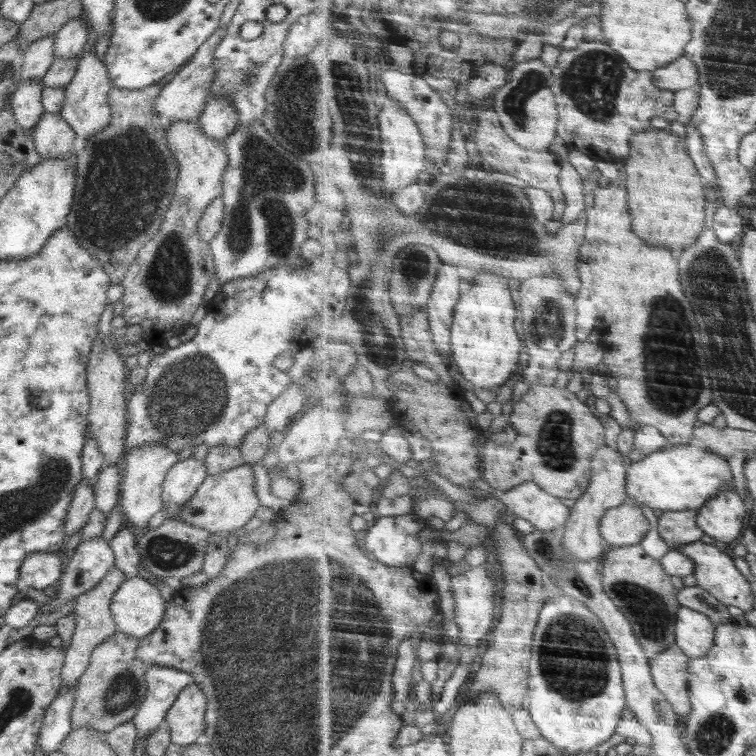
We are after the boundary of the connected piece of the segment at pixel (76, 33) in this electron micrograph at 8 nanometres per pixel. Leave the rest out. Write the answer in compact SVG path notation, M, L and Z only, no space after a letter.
M80 18L67 20L55 34L55 58L69 59L81 54L88 40L88 27Z

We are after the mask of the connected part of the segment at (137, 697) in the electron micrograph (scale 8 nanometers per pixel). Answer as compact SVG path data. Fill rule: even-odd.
M118 630L94 648L86 670L73 689L75 697L71 710L72 729L88 727L106 734L118 724L132 720L147 689L146 664L136 654L138 643L137 638Z

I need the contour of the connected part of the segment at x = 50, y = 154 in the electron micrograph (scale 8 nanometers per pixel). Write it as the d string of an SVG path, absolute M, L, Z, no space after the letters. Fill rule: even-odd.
M45 110L33 126L32 133L41 160L66 159L70 161L76 157L74 141L77 134L59 113L49 113Z

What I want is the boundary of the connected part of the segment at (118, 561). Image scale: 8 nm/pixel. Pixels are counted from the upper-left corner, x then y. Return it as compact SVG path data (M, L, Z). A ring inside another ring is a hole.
M124 521L115 536L109 540L109 547L113 550L115 558L114 567L124 573L124 580L138 575L141 556L136 548L136 535L137 532L132 526Z

